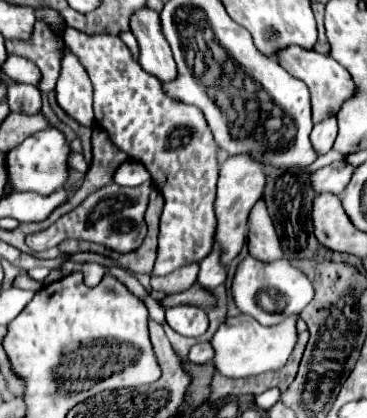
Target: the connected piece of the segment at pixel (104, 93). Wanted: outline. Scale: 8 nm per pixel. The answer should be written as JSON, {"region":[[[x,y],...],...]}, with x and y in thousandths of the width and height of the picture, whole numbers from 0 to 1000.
{"region":[[[183,65],[174,100],[253,199],[264,304],[275,304],[297,323],[297,337],[346,366],[351,380],[395,395],[422,452],[450,476],[433,524],[428,620],[411,663],[444,663],[488,639],[548,624],[580,586],[580,481],[597,423],[591,347],[559,280],[537,256],[455,232],[439,218],[439,194],[384,165],[319,84],[240,84]]]}

